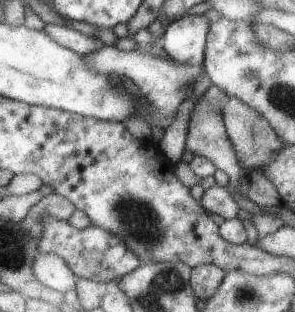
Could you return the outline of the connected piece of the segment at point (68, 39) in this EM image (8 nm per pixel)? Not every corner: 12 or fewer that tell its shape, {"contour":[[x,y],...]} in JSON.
{"contour":[[48,23],[57,43],[82,56],[104,46],[98,38],[68,25]]}

